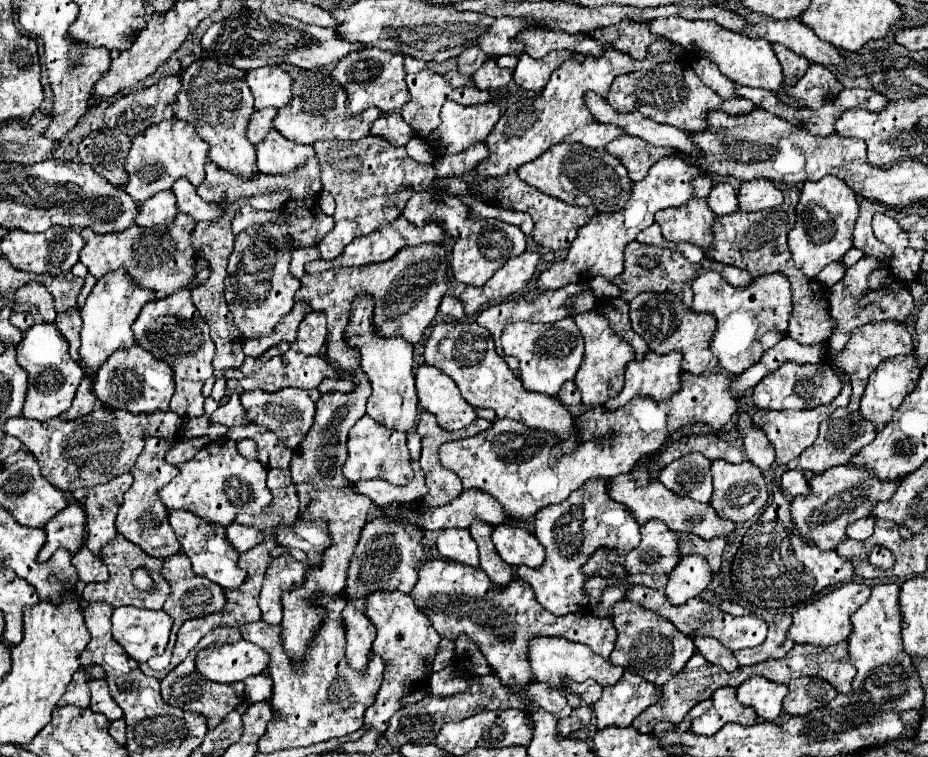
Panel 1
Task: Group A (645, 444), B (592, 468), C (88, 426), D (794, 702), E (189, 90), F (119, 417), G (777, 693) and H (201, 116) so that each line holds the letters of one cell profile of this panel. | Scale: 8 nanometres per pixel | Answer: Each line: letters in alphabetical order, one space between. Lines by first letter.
A B
C F
D
E H
G

